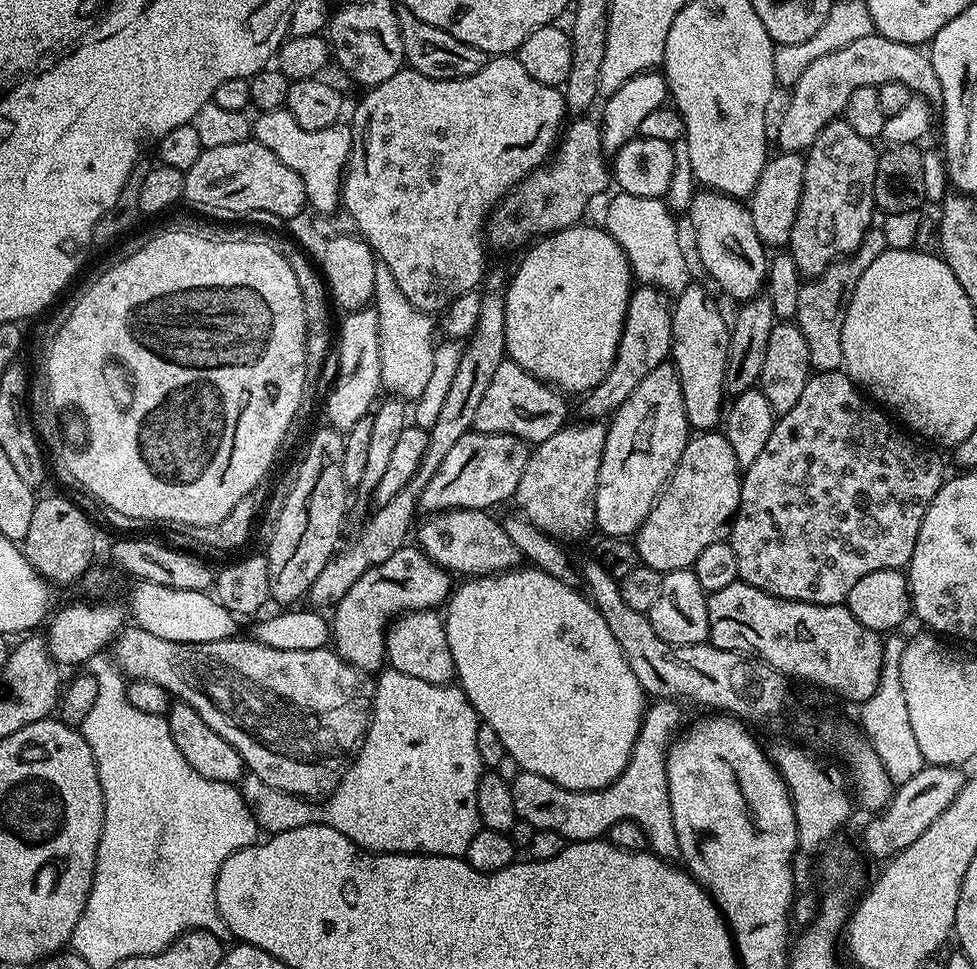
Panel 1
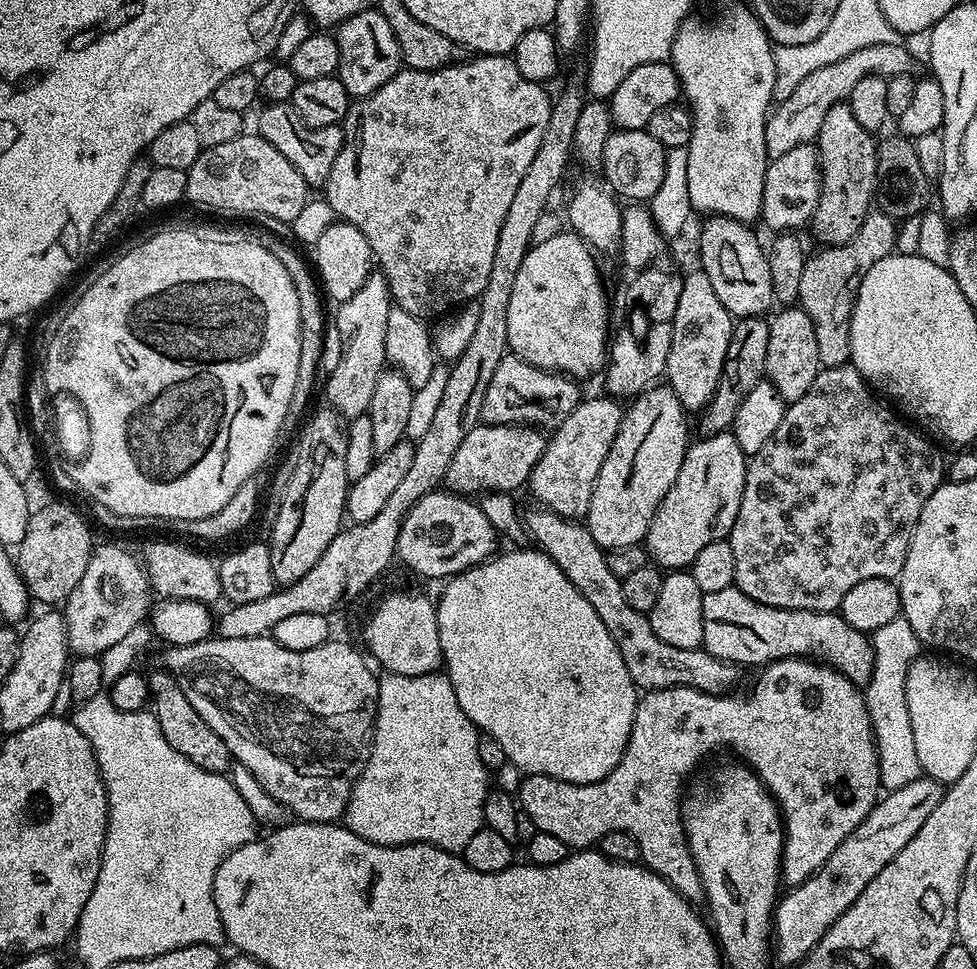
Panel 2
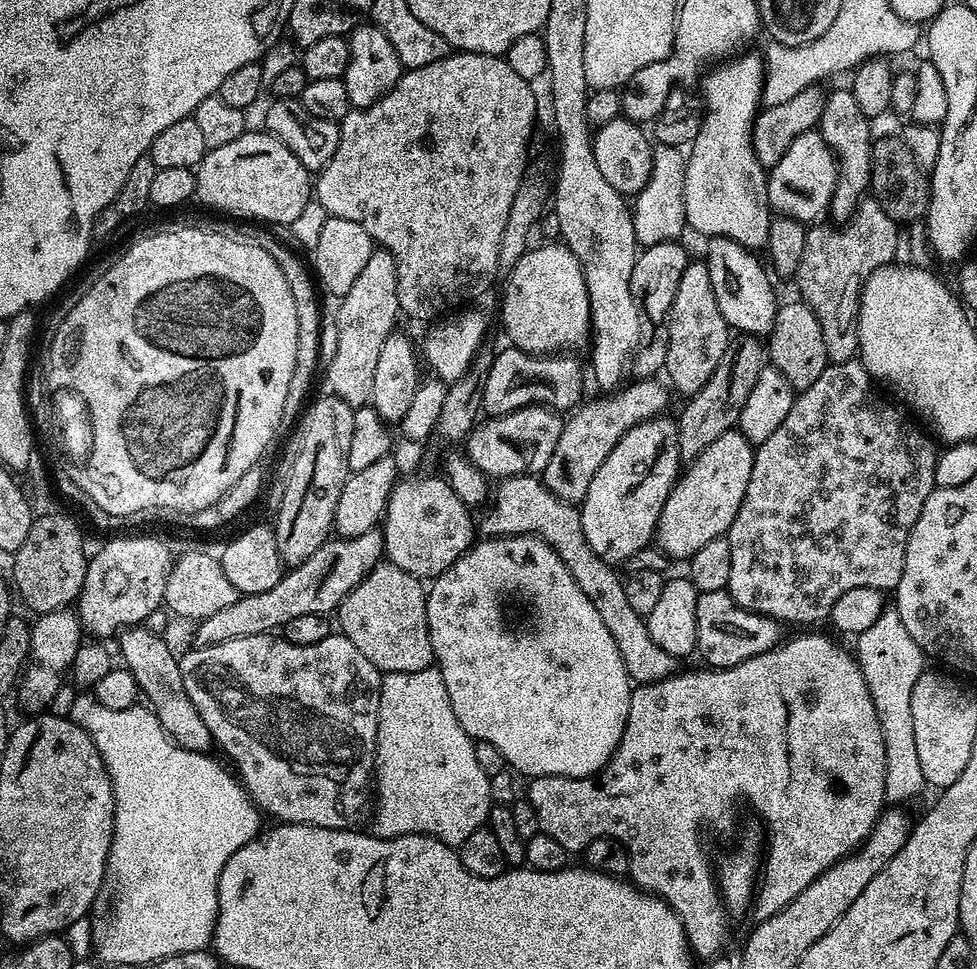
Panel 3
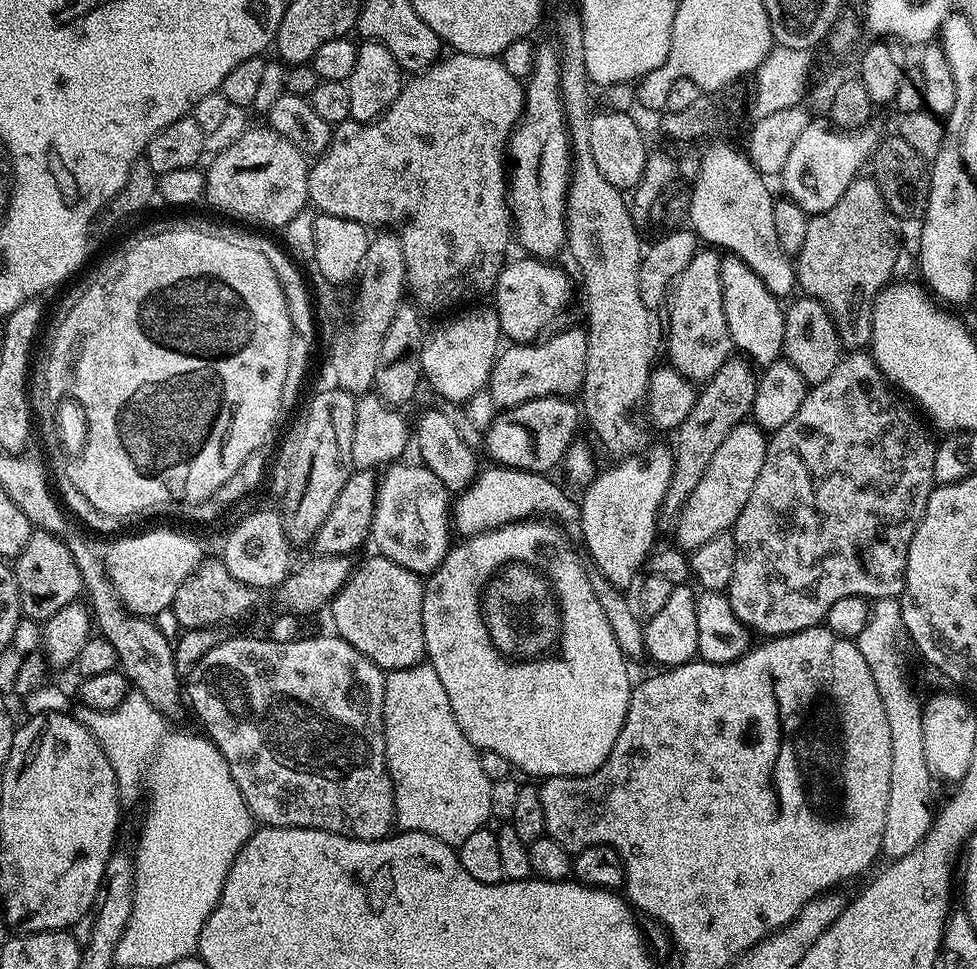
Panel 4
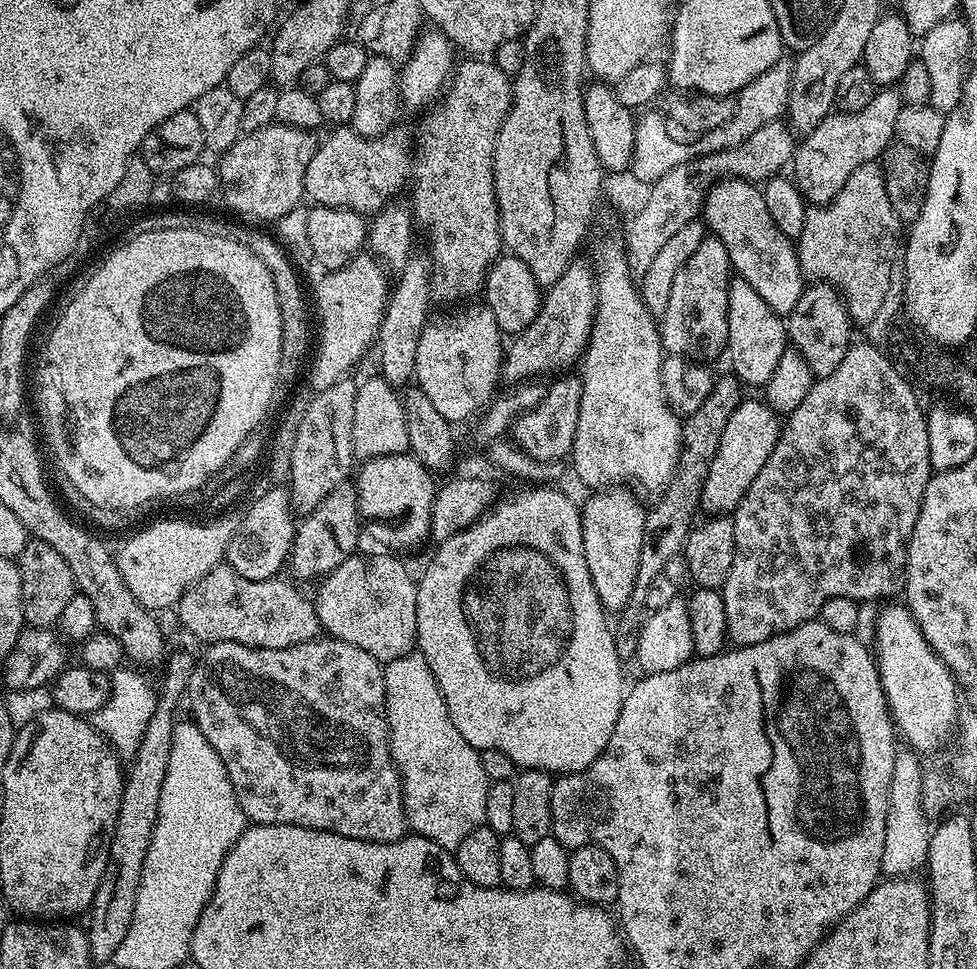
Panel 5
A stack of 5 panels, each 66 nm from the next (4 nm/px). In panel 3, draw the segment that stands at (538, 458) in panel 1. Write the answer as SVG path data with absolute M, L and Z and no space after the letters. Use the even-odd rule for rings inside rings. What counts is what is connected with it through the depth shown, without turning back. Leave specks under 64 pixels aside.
M656 378L637 379L632 382L636 384L629 383L611 394L601 395L601 400L589 399L581 403L565 419L562 438L558 440L558 446L542 473L544 485L555 496L573 502L583 501L586 490L590 490L590 481L594 479L594 474L598 474L598 466L606 462L610 450L614 450L624 432L633 428L639 420L649 420L669 411L669 385L664 382L659 384L658 381Z

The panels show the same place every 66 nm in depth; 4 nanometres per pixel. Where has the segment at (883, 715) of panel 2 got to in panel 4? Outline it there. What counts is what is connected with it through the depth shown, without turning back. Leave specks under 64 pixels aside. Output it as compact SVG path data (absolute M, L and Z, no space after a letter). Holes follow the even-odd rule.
M891 596L890 598L882 598L878 601L880 608L892 608L892 637L888 640L888 652L871 652L869 650L870 646L867 644L867 640L870 638L868 632L863 632L862 634L858 634L855 638L856 645L858 646L858 650L862 650L864 653L864 657L866 658L866 666L870 666L870 674L874 674L874 686L878 686L878 695L882 698L882 706L886 710L886 719L888 725L890 726L890 798L886 798L886 826L882 830L882 846L880 847L881 853L887 857L889 861L893 860L901 860L903 856L906 854L910 854L910 850L914 850L919 846L922 842L922 838L926 838L926 834L930 830L930 826L932 825L934 819L934 807L932 808L932 784L934 785L934 777L932 775L932 771L930 770L930 766L926 766L926 748L922 746L922 718L924 717L924 713L922 711L921 705L916 704L916 696L912 693L912 684L908 681L908 672L904 669L904 656L900 653L900 639L903 641L905 639L906 633L904 630L904 624L900 621L902 618L902 610L900 609L898 604L897 597Z

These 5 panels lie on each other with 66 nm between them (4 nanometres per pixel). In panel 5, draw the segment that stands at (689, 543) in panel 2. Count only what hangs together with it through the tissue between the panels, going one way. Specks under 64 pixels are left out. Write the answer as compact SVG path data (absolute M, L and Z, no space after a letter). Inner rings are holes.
M741 399L738 410L734 410L734 414L730 414L730 422L726 422L726 430L722 430L722 442L718 446L718 454L714 454L710 462L710 474L706 478L706 486L700 499L700 507L705 513L731 514L736 511L738 502L742 502L746 490L750 490L750 482L758 478L758 470L766 466L766 458L770 458L774 446L780 441L781 427L781 417L763 399Z

